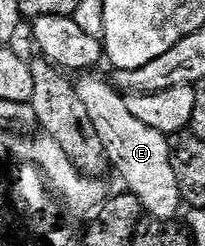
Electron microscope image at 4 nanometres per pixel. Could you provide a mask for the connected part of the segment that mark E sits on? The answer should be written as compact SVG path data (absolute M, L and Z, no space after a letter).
M86 73L77 80L80 101L88 108L88 118L100 137L106 150L106 158L122 174L127 183L129 194L142 202L143 212L152 219L174 219L178 207L183 206L180 185L176 185L176 173L172 173L172 161L168 153L170 144L167 136L156 129L148 129L128 109L123 92L109 82L101 83L93 79L93 74Z

